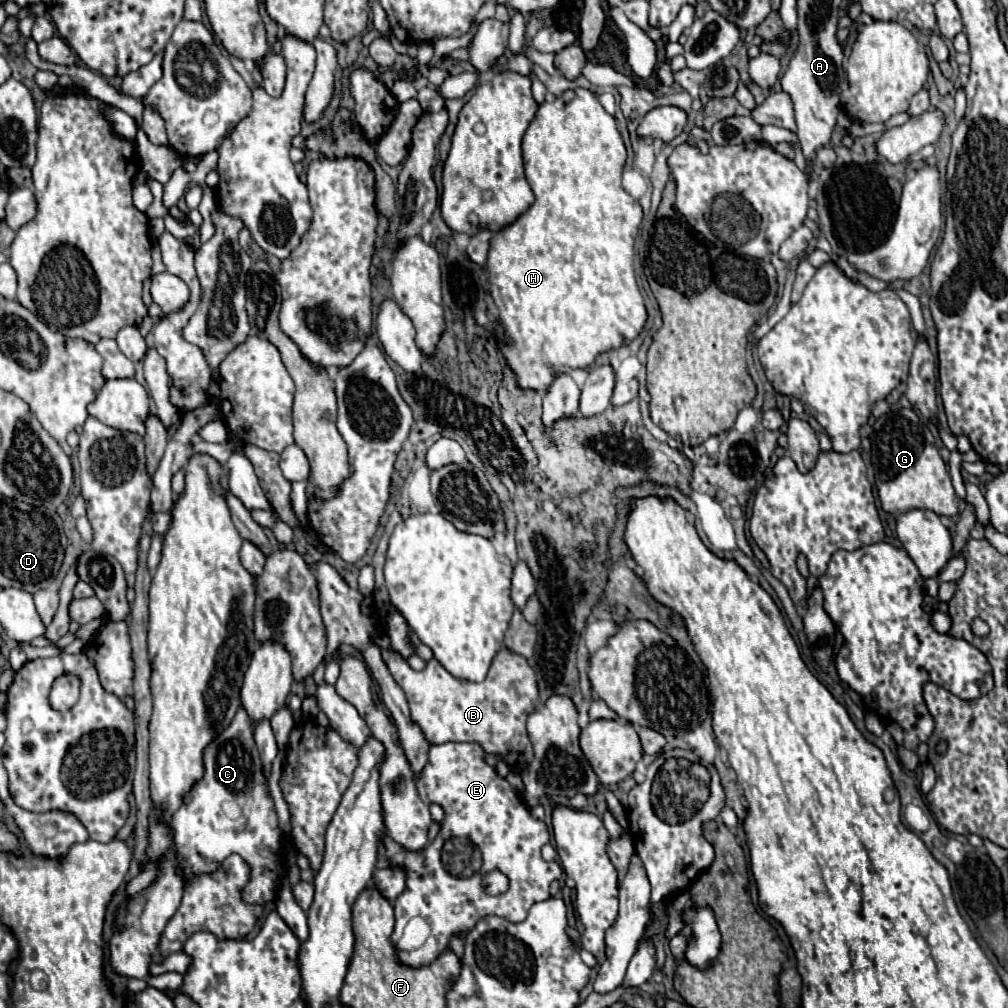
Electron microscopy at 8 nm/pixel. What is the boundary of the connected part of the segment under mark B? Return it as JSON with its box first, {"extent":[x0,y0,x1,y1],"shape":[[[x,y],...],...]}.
{"extent":[382,648,540,772],"shape":[[[382,648],[382,658],[392,678],[406,694],[412,720],[420,724],[430,744],[478,742],[482,744],[484,752],[500,754],[512,772],[520,772],[526,768],[530,756],[534,756],[526,732],[526,720],[528,714],[532,714],[540,704],[540,700],[534,670],[522,656],[502,648],[492,660],[486,680],[480,684],[454,678],[434,658],[422,672],[414,672],[408,666],[406,658],[402,658],[396,650]]]}

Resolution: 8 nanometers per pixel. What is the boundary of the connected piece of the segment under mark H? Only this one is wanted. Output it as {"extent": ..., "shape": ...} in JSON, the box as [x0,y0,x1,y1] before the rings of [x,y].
{"extent":[486,88,646,390],"shape":[[[586,88],[566,90],[550,104],[540,104],[524,134],[522,154],[526,180],[536,200],[512,224],[494,232],[486,268],[490,274],[490,294],[508,338],[514,340],[512,346],[500,346],[500,350],[522,388],[546,390],[554,372],[586,368],[598,354],[622,346],[642,330],[646,308],[632,268],[642,208],[620,184],[626,146],[616,120],[600,106],[596,94]]]}

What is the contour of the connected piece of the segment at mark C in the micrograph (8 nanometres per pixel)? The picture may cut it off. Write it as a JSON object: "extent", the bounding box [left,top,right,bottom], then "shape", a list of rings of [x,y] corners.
{"extent":[172,708,284,904],"shape":[[[240,708],[238,712],[236,712],[236,716],[234,716],[234,720],[232,720],[232,724],[206,748],[206,752],[204,752],[204,766],[206,766],[206,774],[204,774],[204,778],[202,778],[202,782],[198,782],[198,784],[194,784],[194,788],[184,796],[184,802],[182,802],[182,806],[180,806],[180,810],[172,816],[172,836],[174,836],[174,844],[176,844],[176,850],[178,850],[178,864],[180,864],[180,870],[184,872],[186,876],[186,884],[188,880],[195,876],[196,874],[202,874],[202,872],[214,872],[220,864],[222,864],[222,860],[228,856],[228,854],[240,854],[244,860],[246,860],[246,864],[250,866],[250,870],[252,870],[252,878],[250,878],[250,882],[248,882],[248,900],[250,900],[250,904],[266,904],[266,902],[270,902],[270,900],[274,900],[276,898],[276,882],[284,876],[284,864],[282,864],[282,844],[280,844],[280,830],[278,830],[278,818],[276,818],[276,810],[274,810],[274,802],[272,802],[272,798],[270,798],[270,794],[268,794],[268,784],[266,784],[266,778],[262,776],[262,766],[260,766],[260,756],[258,756],[258,750],[256,750],[256,744],[254,744],[254,732],[252,732],[252,724],[250,724],[250,718],[248,718],[248,714]]]}

